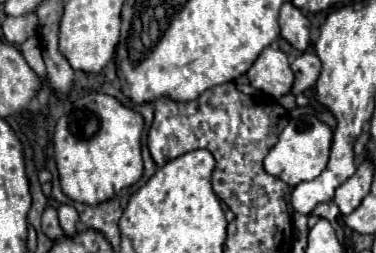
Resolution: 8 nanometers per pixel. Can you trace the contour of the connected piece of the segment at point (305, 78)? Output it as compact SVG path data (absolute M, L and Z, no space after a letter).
M302 52L294 62L292 62L292 72L296 76L292 94L298 96L304 90L312 88L320 76L320 58L314 52Z

